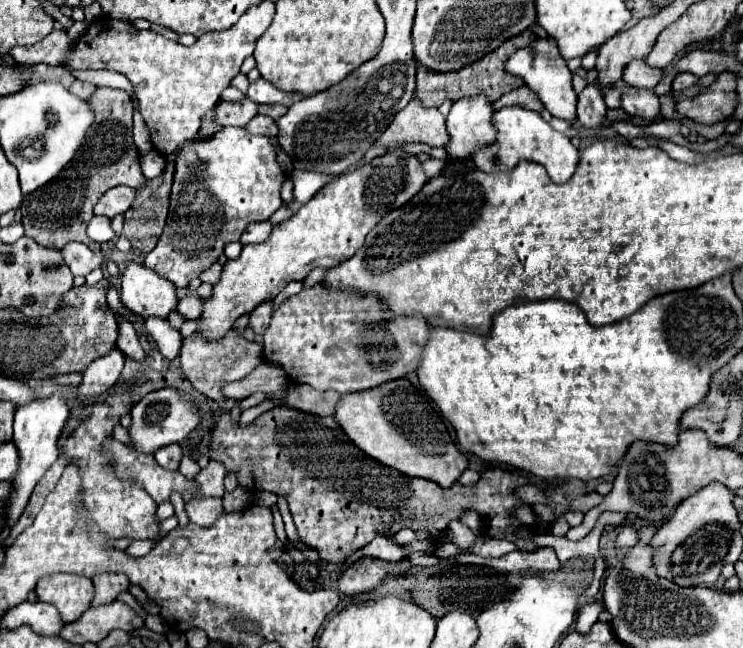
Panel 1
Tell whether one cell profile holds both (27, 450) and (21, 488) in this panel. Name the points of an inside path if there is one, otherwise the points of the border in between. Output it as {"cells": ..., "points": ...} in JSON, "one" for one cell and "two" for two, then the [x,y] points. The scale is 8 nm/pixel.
{"cells":"one","points":[[23,469]]}

